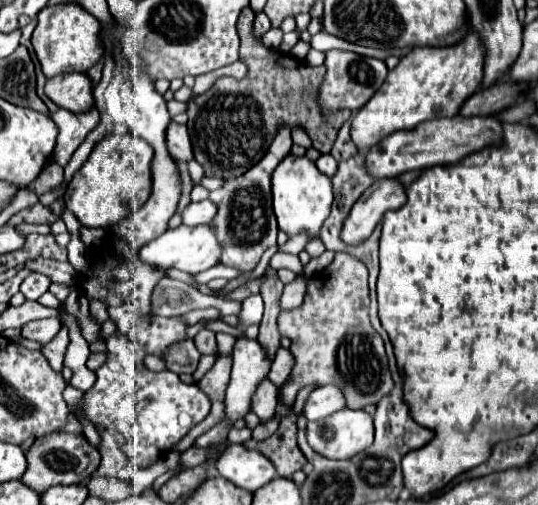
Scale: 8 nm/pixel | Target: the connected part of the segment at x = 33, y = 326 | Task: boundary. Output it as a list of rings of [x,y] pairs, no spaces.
[[[51,317],[51,319],[35,319],[35,321],[29,321],[29,323],[23,325],[21,335],[25,339],[31,339],[31,341],[37,341],[37,343],[45,345],[57,335],[59,329],[61,329],[61,323],[55,317]]]

